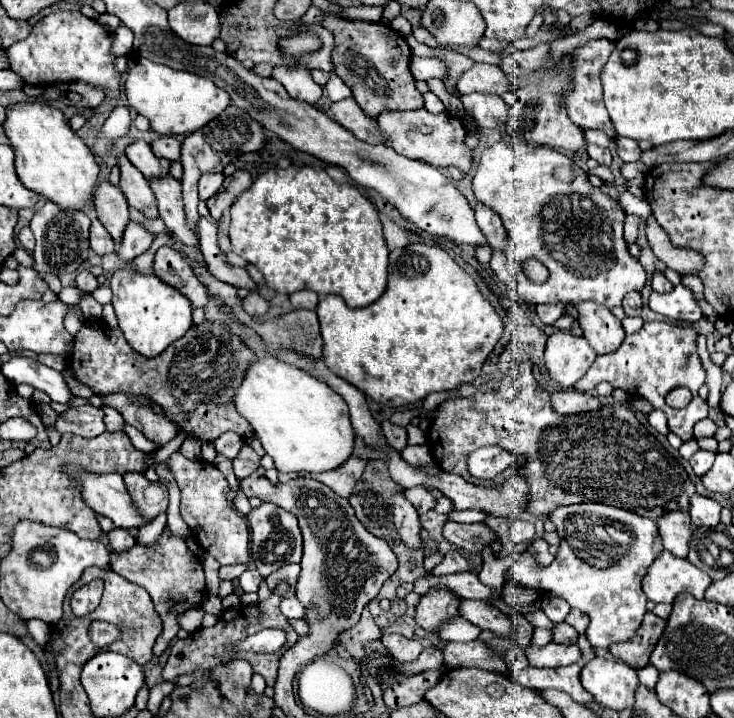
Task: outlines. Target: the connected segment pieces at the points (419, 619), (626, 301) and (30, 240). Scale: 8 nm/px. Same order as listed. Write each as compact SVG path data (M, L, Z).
M431 590L431 594L423 596L415 610L415 622L427 630L437 634L439 626L451 618L459 616L459 598L447 590Z
M629 292L623 298L623 308L627 316L639 316L641 314L641 292Z
M25 226L25 228L21 228L21 232L17 234L17 238L19 238L19 242L21 242L21 246L31 254L33 252L33 246L35 246L35 238L33 238L33 234L31 234L31 230Z

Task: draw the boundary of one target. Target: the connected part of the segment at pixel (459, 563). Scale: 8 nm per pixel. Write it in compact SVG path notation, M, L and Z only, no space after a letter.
M447 552L443 562L435 566L431 574L443 576L443 574L455 574L455 572L467 572L467 570L471 570L471 562L461 552Z

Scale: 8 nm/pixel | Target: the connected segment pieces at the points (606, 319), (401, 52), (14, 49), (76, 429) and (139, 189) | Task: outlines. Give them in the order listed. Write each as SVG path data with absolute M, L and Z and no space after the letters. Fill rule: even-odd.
M583 302L577 306L577 310L577 322L583 330L583 338L591 344L591 348L597 354L615 352L625 338L621 322L605 306L599 306L595 302Z
M331 14L323 18L323 26L335 36L335 72L353 90L355 102L367 112L367 116L377 118L385 110L423 108L423 96L415 88L415 78L409 70L411 50L405 36L379 22L345 20Z
M63 10L63 12L55 12L47 18L43 18L41 22L37 22L33 26L33 32L29 34L29 38L15 42L7 50L7 56L11 62L11 70L21 74L27 84L37 86L37 84L51 84L51 82L85 80L95 86L103 86L105 96L109 96L109 98L119 96L119 72L115 72L115 56L111 54L111 34L99 22L85 18L81 12Z
M91 404L67 410L65 414L57 416L55 430L59 434L77 434L83 438L95 438L105 432L103 412L99 412L99 408Z
M119 154L117 158L117 166L121 170L121 182L119 188L123 190L129 206L137 208L137 210L145 210L149 206L155 204L155 196L151 192L149 182L143 178L143 174L139 174L139 170L129 162L129 158L123 154Z

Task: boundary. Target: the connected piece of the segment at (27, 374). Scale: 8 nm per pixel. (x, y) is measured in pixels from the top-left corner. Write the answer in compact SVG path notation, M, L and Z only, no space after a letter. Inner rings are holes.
M13 356L11 362L3 364L1 372L13 384L25 382L25 384L31 384L33 388L39 388L39 390L47 392L51 396L51 400L59 402L59 404L67 404L71 400L71 396L73 396L73 392L67 386L61 372L57 372L53 368L47 368L45 364L41 364L41 362L33 360L33 358Z

